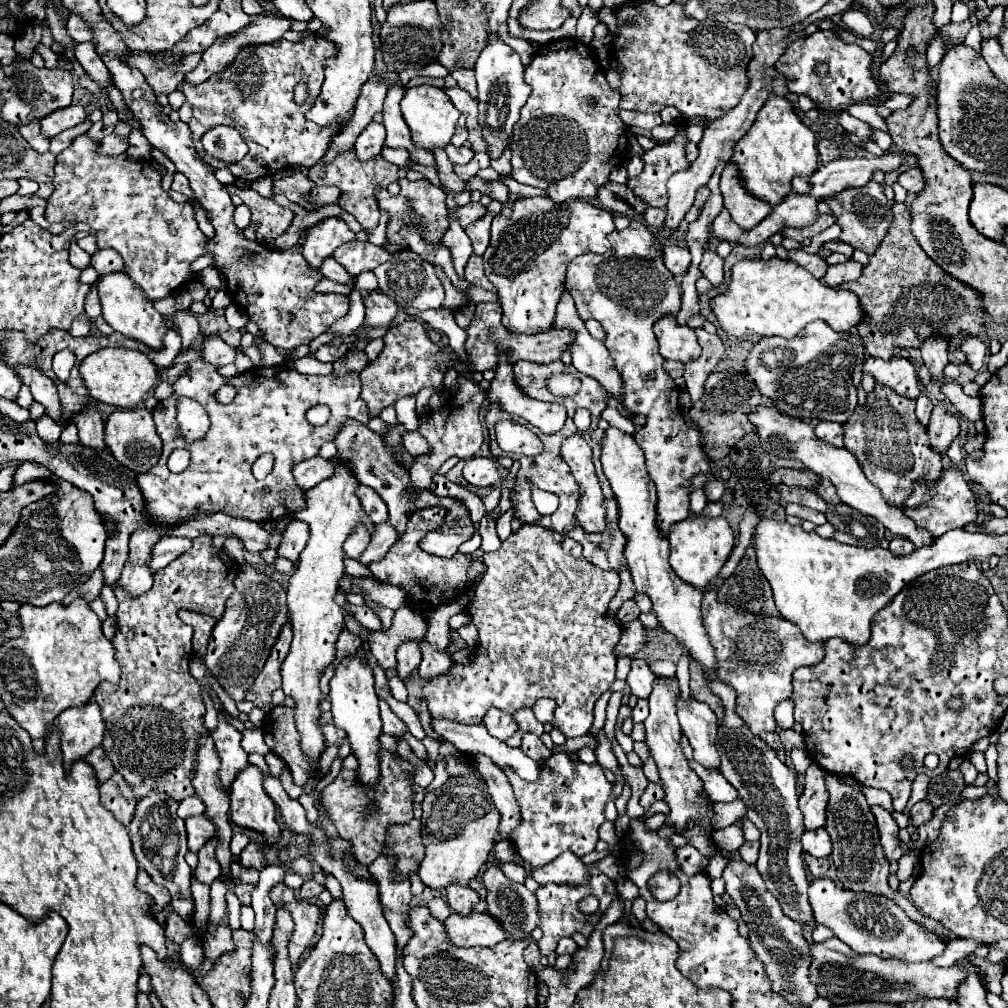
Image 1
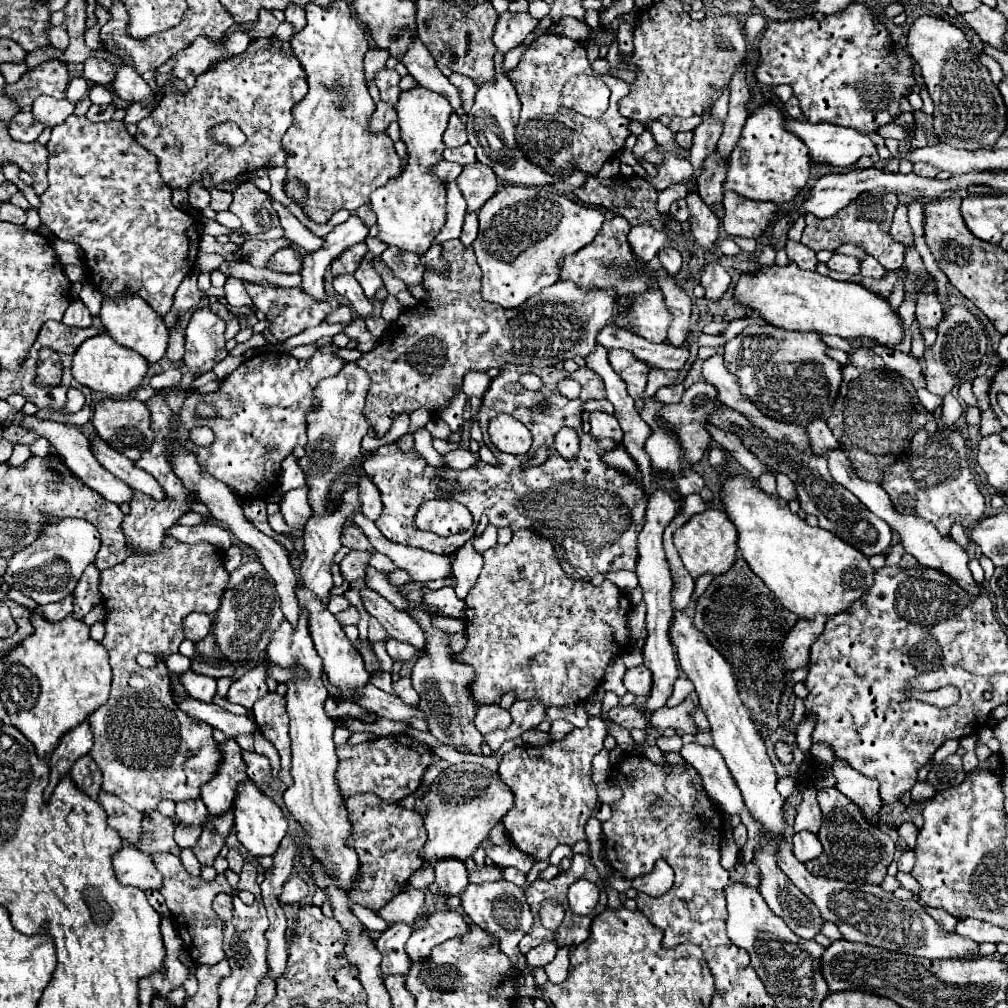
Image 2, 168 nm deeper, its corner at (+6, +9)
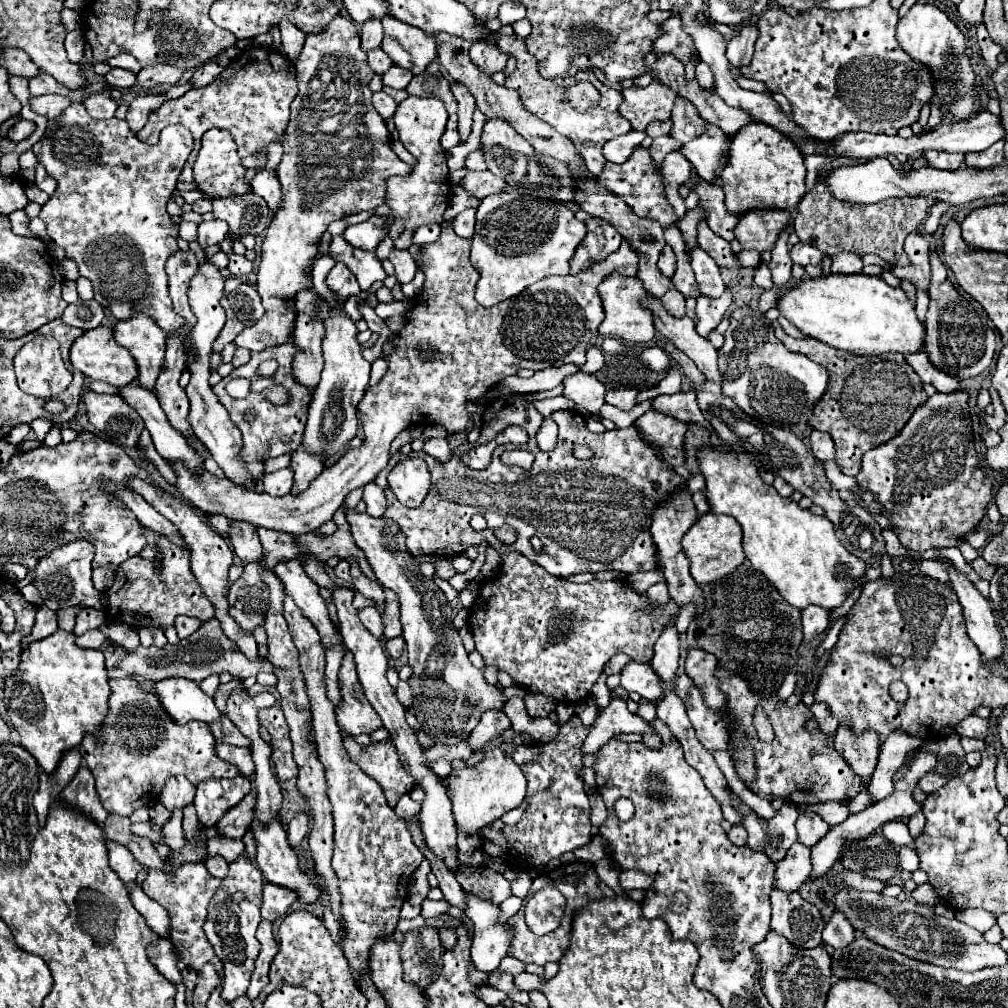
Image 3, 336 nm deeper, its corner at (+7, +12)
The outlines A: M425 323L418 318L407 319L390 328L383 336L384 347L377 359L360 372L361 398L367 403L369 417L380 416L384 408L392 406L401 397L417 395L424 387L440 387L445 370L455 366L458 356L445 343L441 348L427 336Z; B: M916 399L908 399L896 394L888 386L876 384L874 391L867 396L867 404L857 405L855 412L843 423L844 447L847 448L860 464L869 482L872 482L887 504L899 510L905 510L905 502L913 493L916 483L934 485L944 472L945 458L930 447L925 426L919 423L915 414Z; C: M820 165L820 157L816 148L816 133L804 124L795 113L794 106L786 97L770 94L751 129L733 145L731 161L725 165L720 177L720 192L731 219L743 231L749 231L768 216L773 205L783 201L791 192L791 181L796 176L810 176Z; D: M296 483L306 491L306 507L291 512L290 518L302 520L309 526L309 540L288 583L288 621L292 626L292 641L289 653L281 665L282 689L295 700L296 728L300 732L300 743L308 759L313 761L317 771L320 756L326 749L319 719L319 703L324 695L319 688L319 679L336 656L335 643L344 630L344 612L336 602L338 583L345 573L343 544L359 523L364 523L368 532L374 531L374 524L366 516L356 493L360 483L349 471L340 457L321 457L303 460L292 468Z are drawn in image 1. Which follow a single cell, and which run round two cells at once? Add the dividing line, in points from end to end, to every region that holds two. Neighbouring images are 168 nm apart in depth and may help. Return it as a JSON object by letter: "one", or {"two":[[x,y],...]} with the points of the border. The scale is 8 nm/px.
{"A":"one","B":"one","C":{"two":[[731,161],[738,168],[744,187],[772,205]]},"D":{"two":[[334,457],[337,462],[334,473],[306,491]]}}

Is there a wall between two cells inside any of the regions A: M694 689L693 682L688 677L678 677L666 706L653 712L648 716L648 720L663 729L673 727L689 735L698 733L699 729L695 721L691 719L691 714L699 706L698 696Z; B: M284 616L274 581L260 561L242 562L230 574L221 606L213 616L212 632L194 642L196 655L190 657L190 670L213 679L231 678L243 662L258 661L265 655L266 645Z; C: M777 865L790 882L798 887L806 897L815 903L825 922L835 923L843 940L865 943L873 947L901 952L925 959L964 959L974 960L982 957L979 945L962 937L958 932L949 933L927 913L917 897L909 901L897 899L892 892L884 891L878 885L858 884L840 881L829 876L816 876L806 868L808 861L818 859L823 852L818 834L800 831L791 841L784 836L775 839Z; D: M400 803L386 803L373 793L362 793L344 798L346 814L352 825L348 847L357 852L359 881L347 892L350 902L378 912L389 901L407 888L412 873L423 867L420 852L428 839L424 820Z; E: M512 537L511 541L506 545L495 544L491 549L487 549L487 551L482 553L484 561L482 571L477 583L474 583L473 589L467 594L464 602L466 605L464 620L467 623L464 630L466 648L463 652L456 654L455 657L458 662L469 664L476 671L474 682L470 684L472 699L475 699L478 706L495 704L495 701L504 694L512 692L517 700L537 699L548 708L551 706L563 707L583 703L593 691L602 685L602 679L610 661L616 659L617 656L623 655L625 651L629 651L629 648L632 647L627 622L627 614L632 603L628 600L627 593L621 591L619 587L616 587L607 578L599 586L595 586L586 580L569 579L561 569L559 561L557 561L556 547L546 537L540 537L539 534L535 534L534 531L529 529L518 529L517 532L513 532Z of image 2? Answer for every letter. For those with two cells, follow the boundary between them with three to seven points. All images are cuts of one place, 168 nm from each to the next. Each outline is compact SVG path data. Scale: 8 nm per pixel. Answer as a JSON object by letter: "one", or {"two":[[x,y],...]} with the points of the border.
{"A":{"two":[[693,692],[679,704],[671,707],[665,706]]},"B":{"two":[[212,632],[220,652],[231,662],[242,662]]},"C":{"two":[[791,841],[792,853],[804,864]]},"D":"one","E":"one"}

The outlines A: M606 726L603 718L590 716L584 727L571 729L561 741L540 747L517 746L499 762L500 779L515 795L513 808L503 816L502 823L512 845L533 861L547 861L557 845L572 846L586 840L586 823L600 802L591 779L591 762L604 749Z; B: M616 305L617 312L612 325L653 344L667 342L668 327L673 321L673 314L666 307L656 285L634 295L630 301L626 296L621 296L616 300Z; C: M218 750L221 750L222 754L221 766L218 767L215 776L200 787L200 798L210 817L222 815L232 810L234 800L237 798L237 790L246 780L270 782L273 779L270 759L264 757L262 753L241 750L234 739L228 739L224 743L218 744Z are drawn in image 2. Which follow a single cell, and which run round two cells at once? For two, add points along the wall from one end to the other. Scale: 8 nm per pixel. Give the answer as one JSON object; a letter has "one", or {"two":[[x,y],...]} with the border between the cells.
{"A":"one","B":"one","C":{"two":[[242,750],[240,752],[241,757],[248,779]]}}

